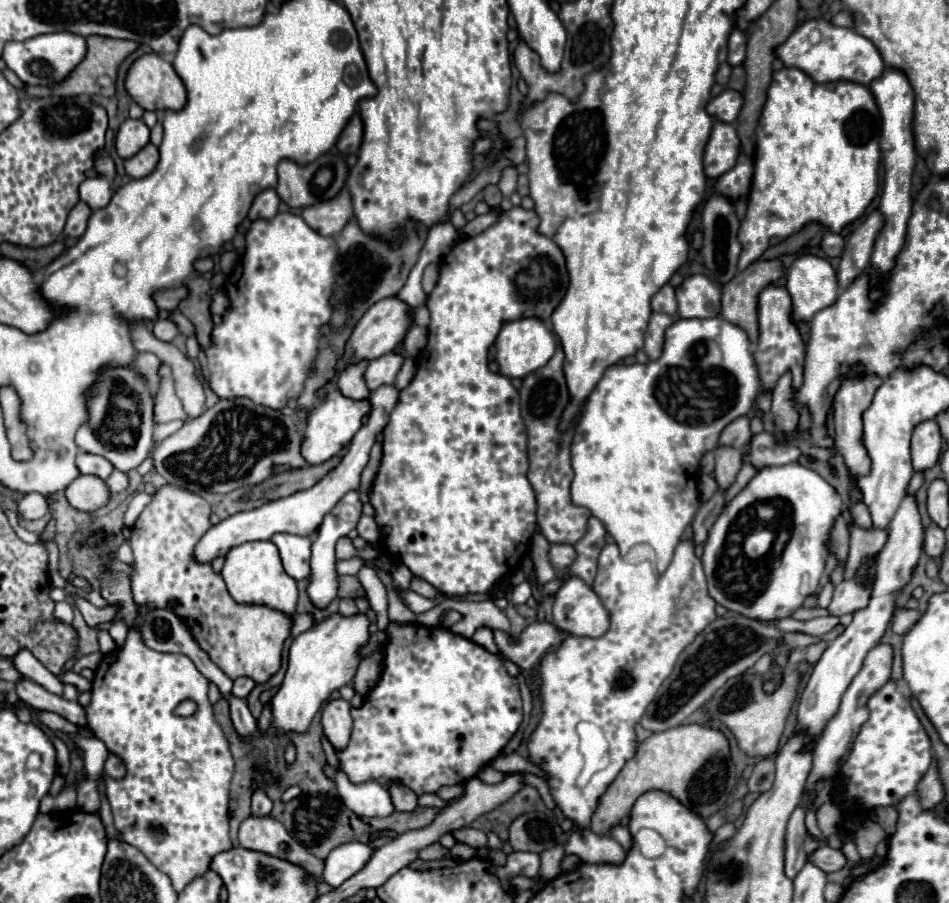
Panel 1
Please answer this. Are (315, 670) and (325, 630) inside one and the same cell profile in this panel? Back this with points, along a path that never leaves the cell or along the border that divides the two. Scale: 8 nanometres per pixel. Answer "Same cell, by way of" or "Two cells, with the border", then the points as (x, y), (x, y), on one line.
Same cell, by way of (319, 642)

